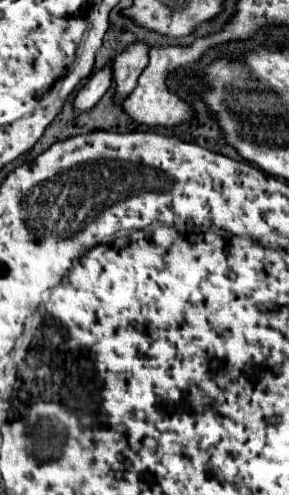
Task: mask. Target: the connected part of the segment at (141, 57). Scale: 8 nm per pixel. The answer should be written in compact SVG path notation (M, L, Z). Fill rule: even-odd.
M142 43L130 45L124 53L114 59L114 103L122 103L136 87L136 81L144 67L148 65L148 47Z

